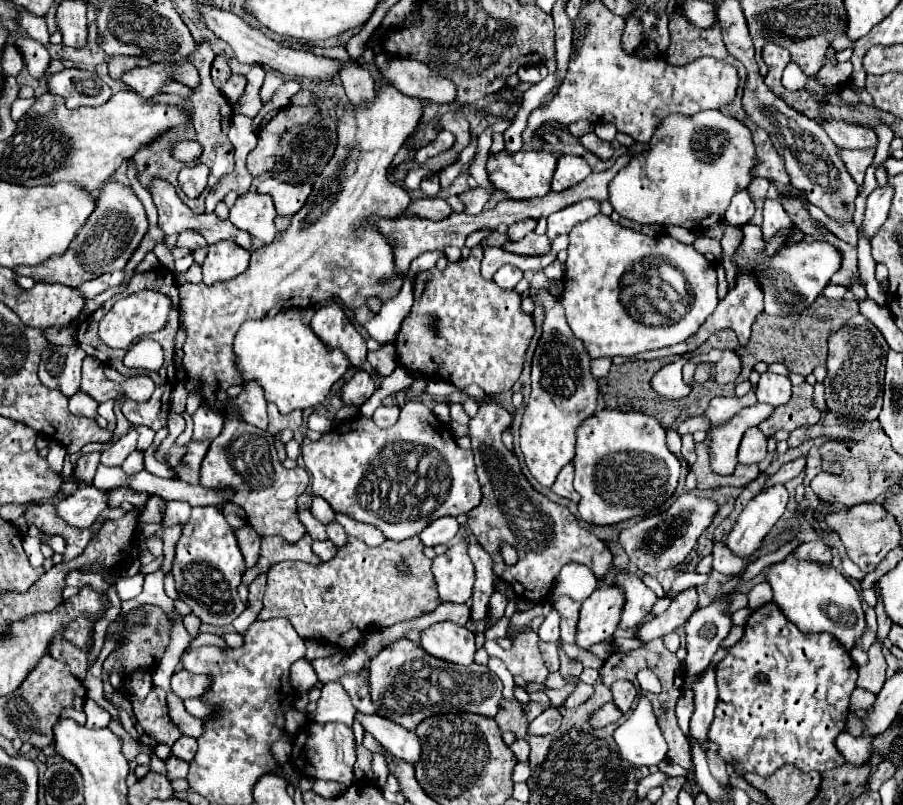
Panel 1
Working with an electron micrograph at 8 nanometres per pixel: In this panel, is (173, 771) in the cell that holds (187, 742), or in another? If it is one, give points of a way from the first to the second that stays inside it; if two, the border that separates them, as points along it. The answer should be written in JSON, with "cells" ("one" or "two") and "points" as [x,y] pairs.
{"cells":"two","points":[[171,754],[175,755],[178,759],[184,760],[185,762],[189,762]]}

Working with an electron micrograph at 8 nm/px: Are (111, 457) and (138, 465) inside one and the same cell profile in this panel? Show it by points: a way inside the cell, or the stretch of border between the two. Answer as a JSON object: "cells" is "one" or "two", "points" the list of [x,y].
{"cells":"two","points":[[122,466],[122,463],[128,458],[128,455],[131,455],[134,451],[137,450]]}

